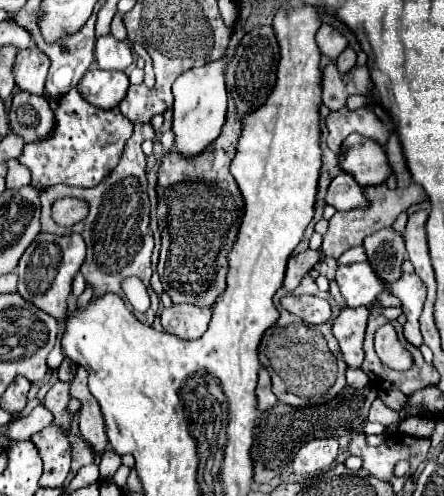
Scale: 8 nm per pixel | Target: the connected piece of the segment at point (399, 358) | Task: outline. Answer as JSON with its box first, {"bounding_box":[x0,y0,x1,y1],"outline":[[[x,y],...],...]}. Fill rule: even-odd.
{"bounding_box":[375,324,413,368],"outline":[[[391,324],[381,326],[375,332],[375,352],[387,364],[389,368],[411,368],[413,366],[413,356],[405,346],[399,342],[397,332]]]}

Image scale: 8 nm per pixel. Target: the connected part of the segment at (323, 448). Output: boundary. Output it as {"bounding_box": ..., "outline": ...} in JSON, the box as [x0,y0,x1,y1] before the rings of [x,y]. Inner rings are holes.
{"bounding_box":[293,438,337,474],"outline":[[[321,438],[305,444],[295,460],[293,460],[293,472],[295,474],[313,474],[327,470],[337,458],[337,440],[335,438]]]}

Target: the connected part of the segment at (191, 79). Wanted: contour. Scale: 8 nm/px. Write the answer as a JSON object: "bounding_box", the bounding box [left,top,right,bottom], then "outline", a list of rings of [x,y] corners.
{"bounding_box":[173,60,227,158],"outline":[[[217,60],[215,64],[207,64],[203,68],[193,68],[179,76],[173,88],[173,134],[175,134],[175,150],[183,158],[199,156],[215,138],[221,134],[221,126],[225,122],[227,112],[227,90],[225,90],[225,60]]]}

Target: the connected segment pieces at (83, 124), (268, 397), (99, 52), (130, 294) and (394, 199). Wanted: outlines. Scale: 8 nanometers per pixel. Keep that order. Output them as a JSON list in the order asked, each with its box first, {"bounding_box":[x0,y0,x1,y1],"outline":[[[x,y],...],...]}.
[{"bounding_box":[19,88,133,190],"outline":[[[77,88],[59,98],[59,108],[55,110],[55,130],[49,138],[25,144],[19,162],[29,168],[31,184],[39,190],[67,184],[79,188],[93,188],[105,178],[123,154],[125,142],[133,134],[133,124],[119,112],[119,108],[101,110],[85,102]]]},{"bounding_box":[257,368,277,410],"outline":[[[263,368],[259,374],[259,384],[257,384],[257,400],[259,400],[259,410],[267,410],[273,404],[277,404],[277,396],[271,390],[271,376]]]},{"bounding_box":[95,34,133,70],"outline":[[[107,34],[97,38],[95,60],[101,70],[125,70],[127,66],[131,66],[133,54],[127,42],[119,42],[111,34]]]},{"bounding_box":[123,276,149,312],"outline":[[[135,276],[129,280],[123,280],[123,292],[127,296],[127,300],[131,302],[131,306],[137,310],[137,312],[145,312],[149,308],[149,294],[147,294],[147,288],[145,284]]]},{"bounding_box":[321,184,427,258],"outline":[[[379,184],[379,186],[369,186],[365,188],[367,192],[367,198],[371,202],[371,206],[367,210],[349,210],[349,212],[337,212],[331,220],[329,220],[329,230],[323,238],[323,246],[321,246],[321,252],[323,256],[327,258],[339,258],[345,250],[353,248],[353,246],[361,246],[363,244],[363,238],[369,236],[371,232],[377,232],[381,228],[387,228],[395,222],[395,218],[405,212],[409,206],[417,204],[417,202],[425,202],[427,200],[427,194],[425,190],[419,186],[419,184],[411,184],[407,188],[395,188],[395,190],[389,190],[385,184]]]}]

